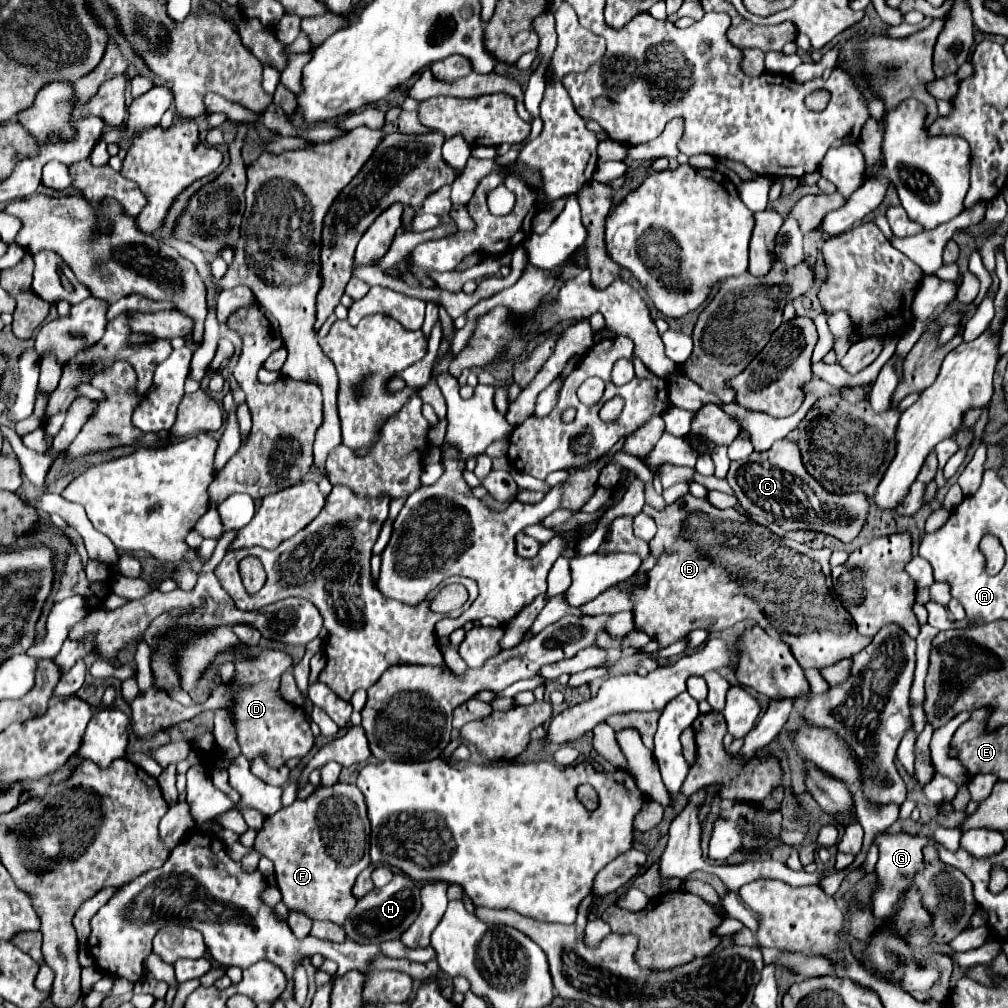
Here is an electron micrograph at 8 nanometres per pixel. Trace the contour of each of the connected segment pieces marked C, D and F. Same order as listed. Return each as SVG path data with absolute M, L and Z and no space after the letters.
M778 440L766 452L752 452L744 460L734 460L728 470L728 484L732 486L742 510L750 516L760 516L784 530L816 530L836 536L842 542L852 542L868 512L868 498L856 494L826 492L802 466L800 450L788 440Z
M266 650L260 652L258 658L236 662L236 676L234 684L240 684L242 688L234 694L234 720L236 720L236 732L238 732L238 744L242 748L242 754L250 760L264 754L272 766L286 764L288 758L302 758L312 748L312 730L306 719L306 712L302 706L288 704L278 694L280 676L284 670L292 666L292 658L278 650Z
M334 784L316 788L306 800L296 800L292 806L282 808L274 816L264 820L254 848L268 856L276 866L276 882L282 890L284 904L288 908L304 910L312 920L330 920L334 924L344 924L348 914L356 906L352 886L356 876L372 864L370 860L370 820L364 794L354 784Z

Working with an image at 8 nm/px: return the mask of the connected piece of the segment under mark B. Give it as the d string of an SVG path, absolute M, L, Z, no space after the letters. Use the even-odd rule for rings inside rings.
M692 494L678 498L662 512L654 510L652 506L644 506L644 514L652 516L658 526L656 536L650 540L650 550L656 556L656 564L648 572L648 590L640 590L640 594L636 594L634 624L638 630L658 640L660 646L678 642L694 628L718 632L746 618L754 620L756 626L764 628L770 636L780 636L780 640L792 648L794 658L804 670L820 670L832 666L842 658L852 658L852 654L870 644L870 636L858 634L852 616L848 614L848 610L844 610L842 602L834 594L832 582L828 582L828 586L824 586L824 582L810 582L808 586L808 582L804 584L802 580L804 572L792 566L794 562L786 564L786 568L780 568L782 564L778 562L778 558L766 550L766 540L762 538L760 542L756 538L756 530L760 530L762 526L758 526L752 518L736 512L734 508L720 510L712 506L706 498L696 498Z

